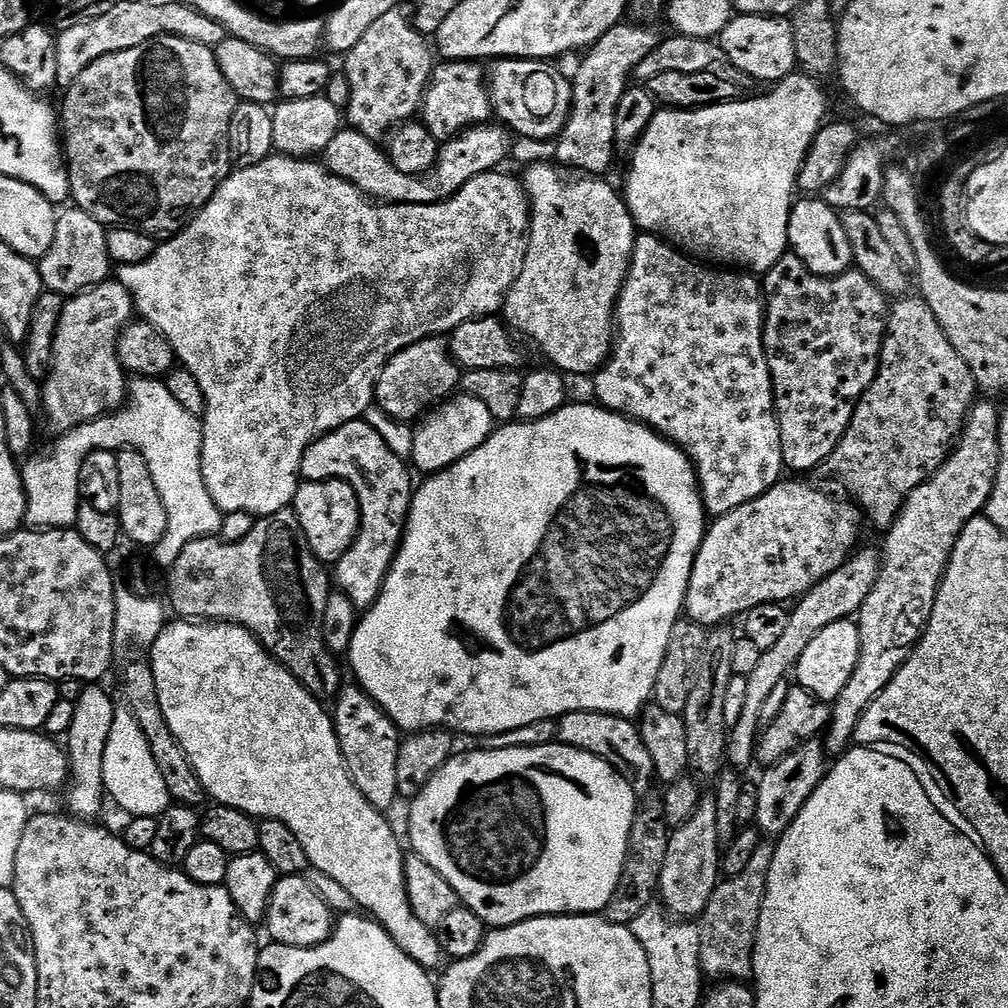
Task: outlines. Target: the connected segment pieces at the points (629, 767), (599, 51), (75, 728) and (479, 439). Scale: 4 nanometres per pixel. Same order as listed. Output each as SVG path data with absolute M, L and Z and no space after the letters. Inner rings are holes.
M578 710L559 717L556 735L559 743L586 750L614 766L614 770L618 770L618 774L622 774L622 778L630 782L636 793L644 794L654 785L656 771L654 762L650 762L650 750L646 750L646 742L642 742L639 727L629 717L615 716L609 712Z
M621 22L606 30L606 34L583 53L584 61L577 66L576 76L571 77L572 109L566 126L555 139L557 165L597 178L608 174L604 172L611 170L612 159L618 151L614 130L618 123L618 102L622 102L628 91L638 62L656 49L661 39L662 33L656 26Z
M85 686L75 704L74 722L66 737L66 751L70 779L66 785L68 792L67 811L76 818L96 818L106 805L102 762L106 754L106 742L110 738L110 726L114 726L114 714L118 707L100 686ZM68 743L68 744L67 744Z
M456 394L451 398L439 403L431 409L415 425L414 428L414 454L411 463L416 464L417 473L431 474L441 472L449 468L454 462L466 458L478 446L488 441L494 431L494 421L489 408L478 398L467 394Z

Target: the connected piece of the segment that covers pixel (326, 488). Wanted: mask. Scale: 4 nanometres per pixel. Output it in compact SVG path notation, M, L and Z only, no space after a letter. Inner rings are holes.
M309 480L297 487L294 511L302 526L312 555L321 562L340 560L360 534L360 503L344 480ZM329 560L329 561L328 561Z

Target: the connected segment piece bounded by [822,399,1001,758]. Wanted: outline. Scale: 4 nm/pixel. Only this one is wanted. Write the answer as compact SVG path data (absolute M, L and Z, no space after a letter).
M981 399L979 402L973 403L972 410L968 414L968 419L964 426L962 435L957 439L953 449L948 453L948 459L945 460L944 465L940 467L930 479L924 480L922 486L918 486L912 491L907 498L904 499L904 504L900 508L900 513L896 516L896 520L892 523L891 528L887 529L884 540L884 552L882 548L882 559L878 564L878 575L876 577L876 585L870 590L870 594L866 598L866 602L862 602L858 613L858 623L860 626L860 637L862 638L862 650L858 654L858 666L854 666L854 674L850 674L850 682L846 682L846 686L842 689L842 694L838 694L836 700L831 701L830 715L828 718L828 726L823 733L822 739L824 742L824 750L829 757L839 758L847 753L850 745L856 739L856 727L862 718L862 714L866 714L866 710L874 702L874 698L878 698L878 694L882 694L882 690L894 678L894 674L898 674L898 670L908 661L908 656L912 653L912 649L920 640L920 637L925 628L928 627L928 619L934 610L934 602L936 595L940 589L941 583L944 579L944 573L948 570L948 564L952 560L952 552L955 551L957 544L961 543L964 532L964 527L975 518L976 515L983 513L988 506L988 499L992 496L992 488L996 485L996 471L1000 465L1000 413L999 407L995 408L990 401Z

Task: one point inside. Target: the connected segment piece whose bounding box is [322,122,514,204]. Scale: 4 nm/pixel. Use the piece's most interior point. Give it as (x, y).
(352, 156)

